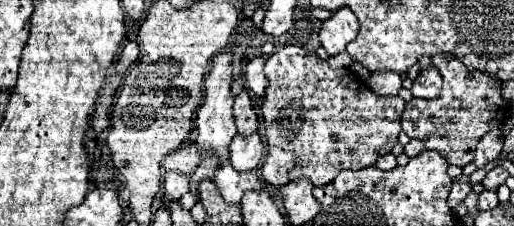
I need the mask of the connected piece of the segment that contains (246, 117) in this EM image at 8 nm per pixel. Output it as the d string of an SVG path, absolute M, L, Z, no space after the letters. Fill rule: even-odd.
M242 91L236 99L234 99L234 121L236 121L236 129L238 135L252 135L258 129L258 117L252 109L250 97L246 91Z

